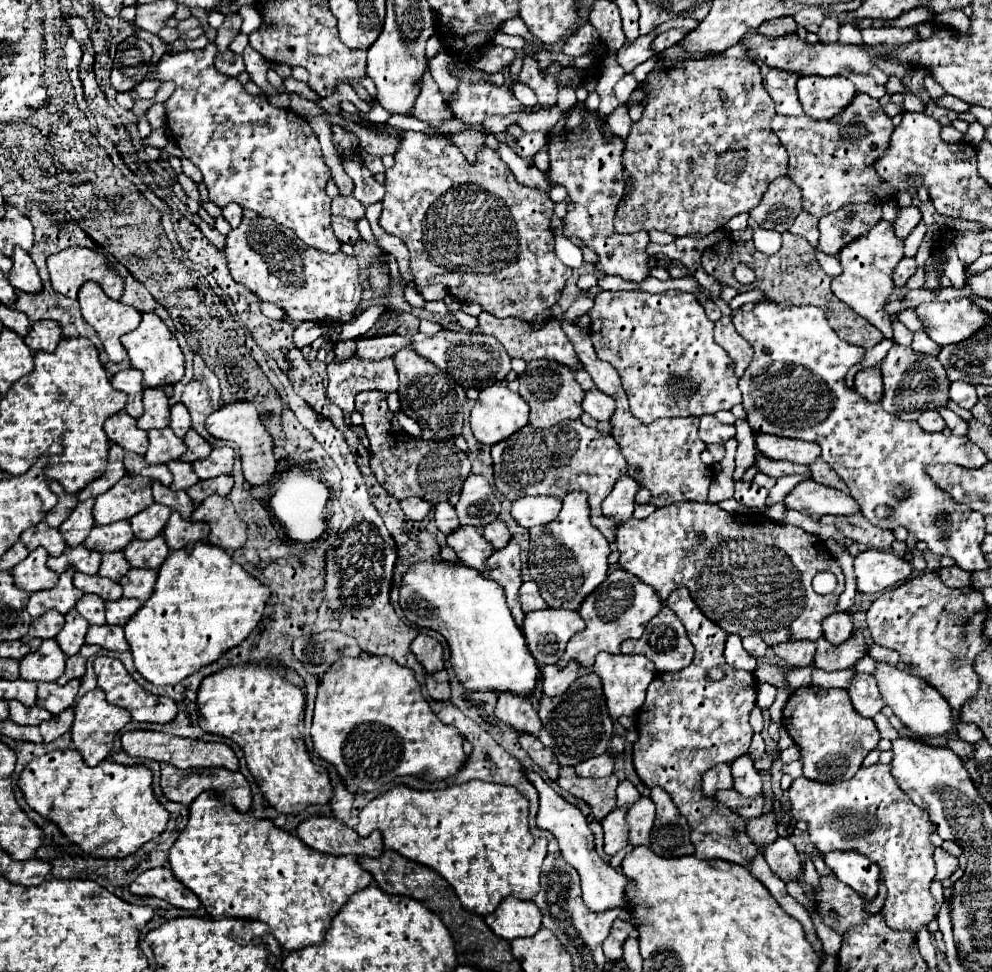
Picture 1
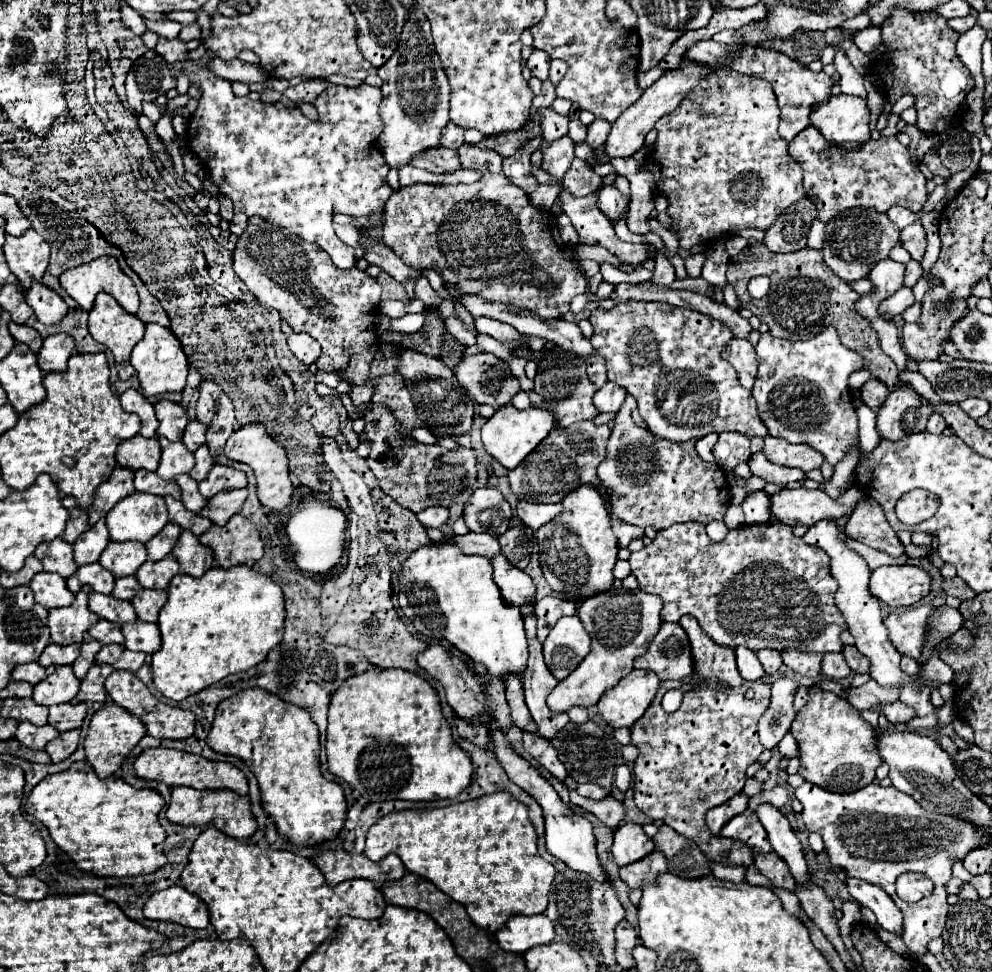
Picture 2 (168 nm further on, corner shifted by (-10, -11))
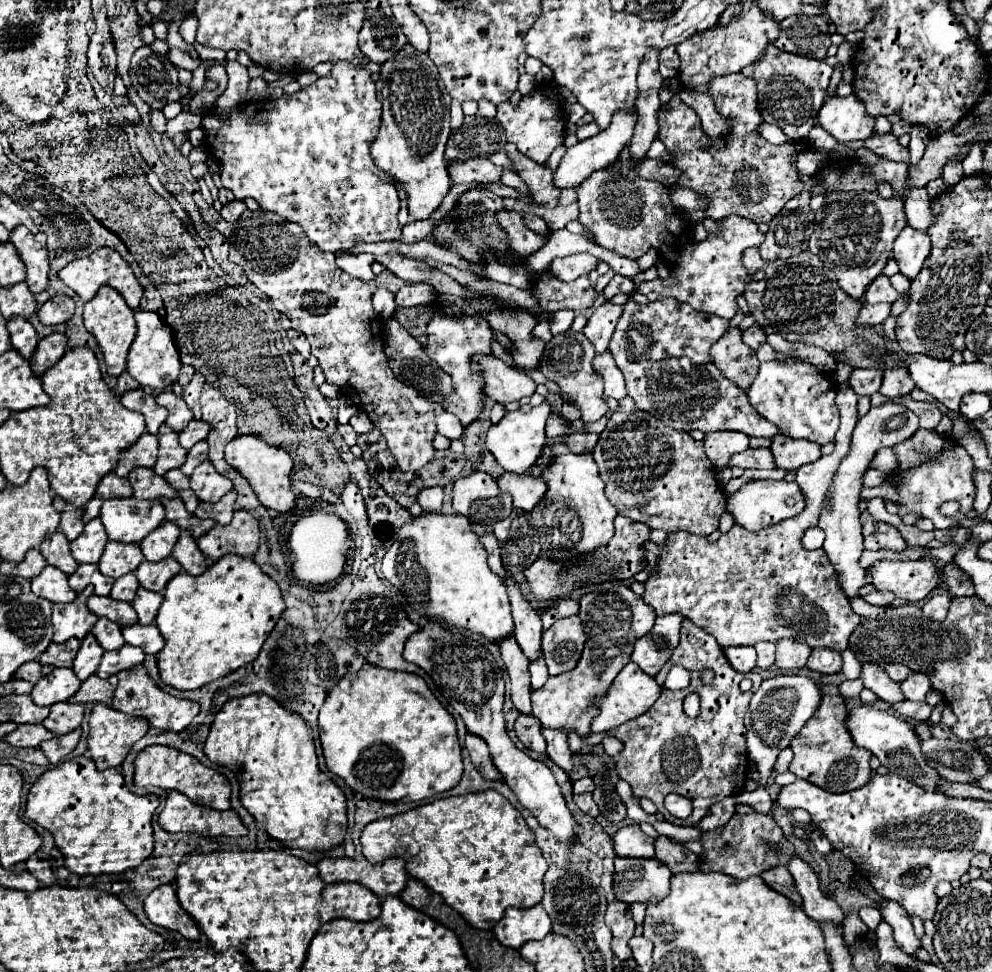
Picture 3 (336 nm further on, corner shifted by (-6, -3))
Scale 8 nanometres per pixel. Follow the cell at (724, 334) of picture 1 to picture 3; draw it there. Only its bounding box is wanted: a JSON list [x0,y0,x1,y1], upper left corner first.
[710,327,758,391]

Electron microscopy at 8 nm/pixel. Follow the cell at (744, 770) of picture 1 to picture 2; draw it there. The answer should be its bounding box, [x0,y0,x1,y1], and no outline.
[756,803,810,883]

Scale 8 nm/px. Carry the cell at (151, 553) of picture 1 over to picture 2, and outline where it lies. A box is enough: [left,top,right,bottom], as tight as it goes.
[136,555,180,589]

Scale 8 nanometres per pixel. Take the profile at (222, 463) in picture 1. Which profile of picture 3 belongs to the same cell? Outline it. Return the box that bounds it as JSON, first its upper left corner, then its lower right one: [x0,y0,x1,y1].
[190,461,232,503]

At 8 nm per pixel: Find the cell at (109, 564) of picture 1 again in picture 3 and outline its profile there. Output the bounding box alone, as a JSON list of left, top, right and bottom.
[110,573,140,603]

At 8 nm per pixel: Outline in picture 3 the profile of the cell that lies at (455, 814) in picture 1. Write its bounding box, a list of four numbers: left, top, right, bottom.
[360,789,548,929]

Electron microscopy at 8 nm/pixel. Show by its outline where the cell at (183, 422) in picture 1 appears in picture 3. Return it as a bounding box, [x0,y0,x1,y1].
[180,419,210,449]

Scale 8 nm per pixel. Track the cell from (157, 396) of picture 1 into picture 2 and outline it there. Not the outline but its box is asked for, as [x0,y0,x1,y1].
[154,399,188,441]

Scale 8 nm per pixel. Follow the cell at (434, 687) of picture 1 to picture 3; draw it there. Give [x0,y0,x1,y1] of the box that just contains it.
[466,733,504,781]

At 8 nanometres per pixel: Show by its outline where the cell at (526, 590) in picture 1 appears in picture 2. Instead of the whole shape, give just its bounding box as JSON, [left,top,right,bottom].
[536,597,576,641]

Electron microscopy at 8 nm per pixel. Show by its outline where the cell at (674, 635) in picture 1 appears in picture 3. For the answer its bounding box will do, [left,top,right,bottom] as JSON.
[632,615,684,677]

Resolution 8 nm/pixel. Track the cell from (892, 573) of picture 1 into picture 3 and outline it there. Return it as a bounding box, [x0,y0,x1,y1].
[872,557,942,603]

